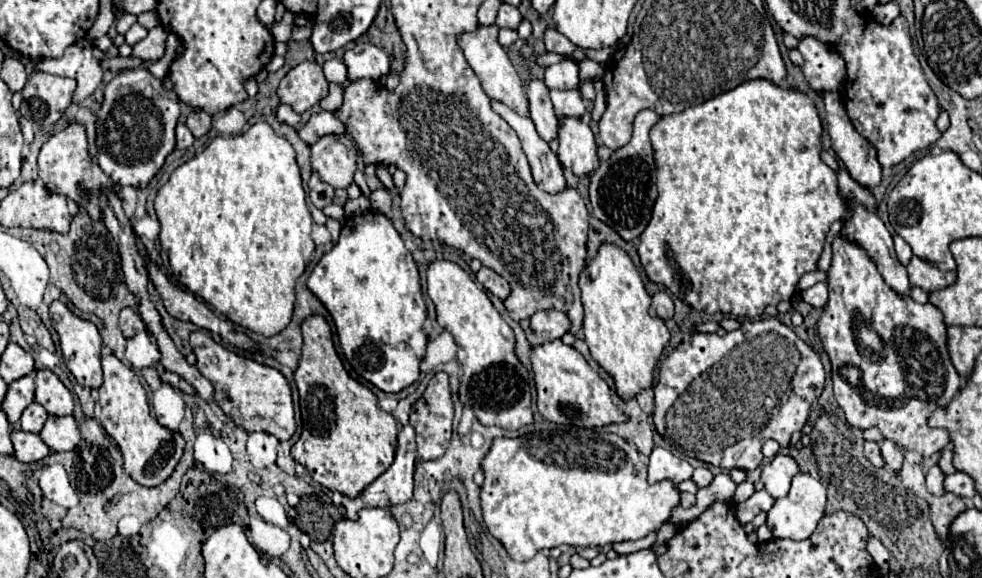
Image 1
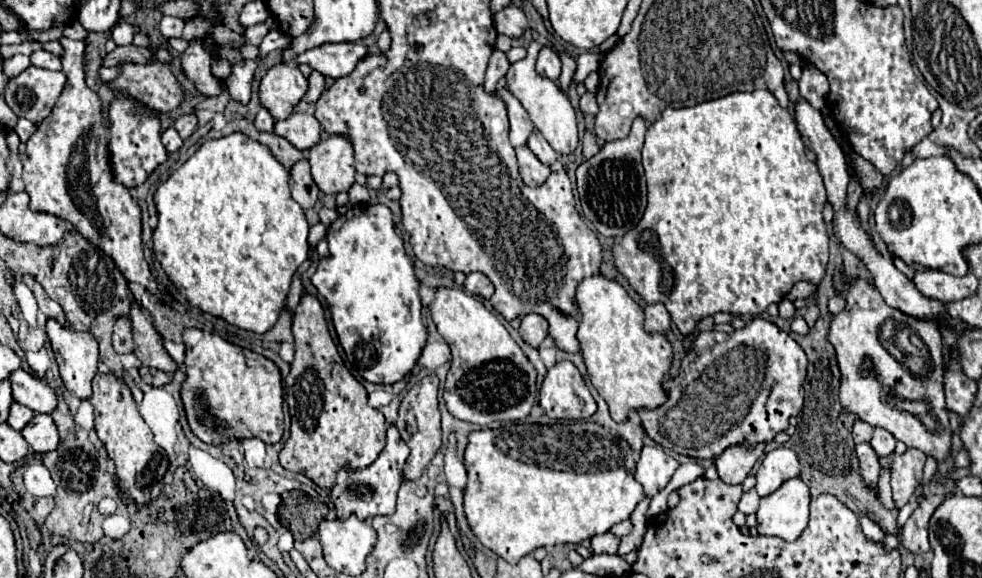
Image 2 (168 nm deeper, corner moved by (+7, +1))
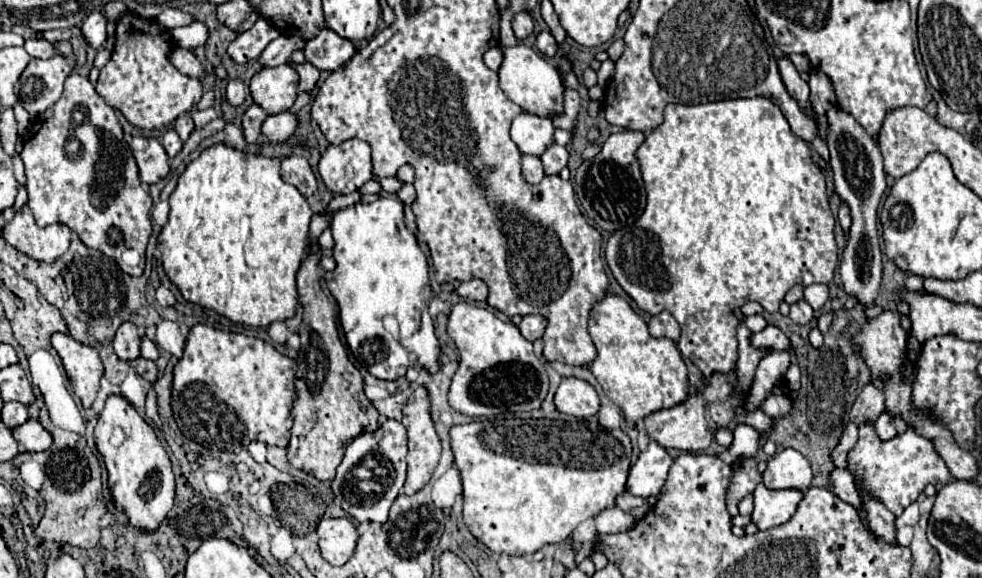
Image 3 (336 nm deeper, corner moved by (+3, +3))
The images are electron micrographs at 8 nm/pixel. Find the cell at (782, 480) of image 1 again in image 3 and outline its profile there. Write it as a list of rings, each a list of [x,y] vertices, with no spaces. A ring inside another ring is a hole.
[[[793,448],[775,454],[763,472],[763,484],[771,490],[801,490],[811,486],[811,466],[805,456]]]

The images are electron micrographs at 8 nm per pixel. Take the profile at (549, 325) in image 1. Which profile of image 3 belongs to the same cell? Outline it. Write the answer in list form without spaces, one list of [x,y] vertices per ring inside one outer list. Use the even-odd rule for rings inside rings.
[[[539,314],[523,316],[523,320],[521,320],[521,324],[519,324],[519,330],[521,330],[521,334],[523,334],[529,342],[533,342],[533,340],[537,340],[537,338],[543,336],[545,324],[547,324],[545,318],[539,316]]]

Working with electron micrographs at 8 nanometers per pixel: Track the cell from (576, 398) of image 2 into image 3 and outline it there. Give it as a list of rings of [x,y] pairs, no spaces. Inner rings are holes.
[[[563,378],[557,394],[555,394],[555,406],[559,412],[565,412],[575,418],[591,418],[599,412],[599,396],[595,388],[577,378]]]

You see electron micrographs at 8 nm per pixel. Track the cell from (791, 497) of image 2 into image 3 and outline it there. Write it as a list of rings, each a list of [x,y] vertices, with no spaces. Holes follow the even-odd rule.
[[[757,484],[753,492],[751,522],[759,530],[781,526],[795,514],[801,500],[801,490],[767,490],[763,484]]]

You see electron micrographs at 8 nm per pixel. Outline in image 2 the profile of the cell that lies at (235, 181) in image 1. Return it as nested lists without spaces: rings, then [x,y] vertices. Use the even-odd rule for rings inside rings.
[[[235,132],[219,140],[207,140],[179,166],[155,192],[159,224],[153,232],[153,250],[161,254],[161,266],[177,290],[197,308],[251,332],[267,332],[275,326],[295,270],[307,260],[309,224],[303,208],[291,198],[289,170],[271,154],[269,146]]]

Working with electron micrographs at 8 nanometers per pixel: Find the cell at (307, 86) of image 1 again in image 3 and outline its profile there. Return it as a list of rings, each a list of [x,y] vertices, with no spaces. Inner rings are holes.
[[[289,64],[277,68],[261,68],[249,82],[253,102],[267,114],[285,112],[293,106],[297,96],[299,76]]]

